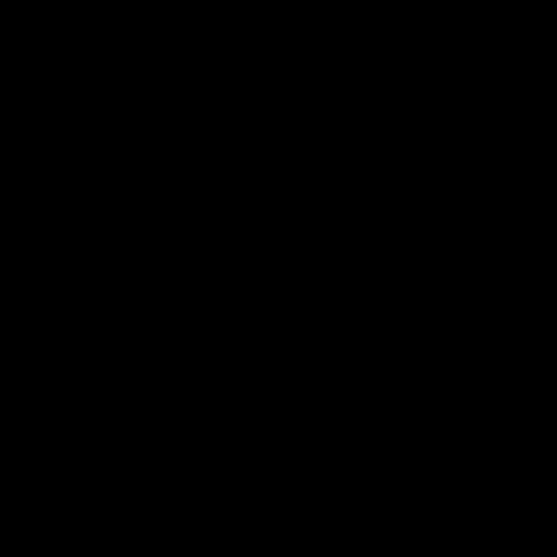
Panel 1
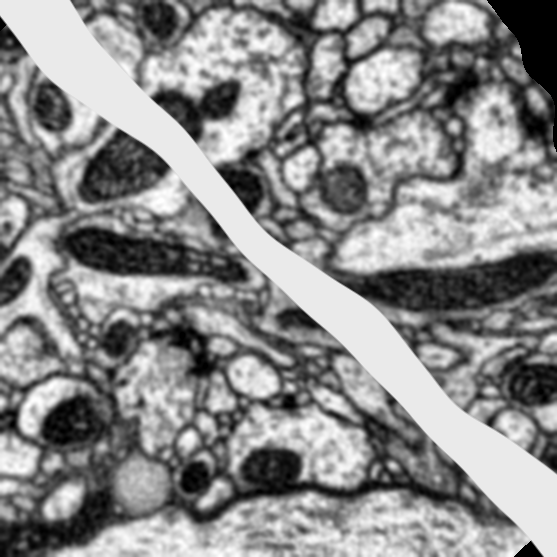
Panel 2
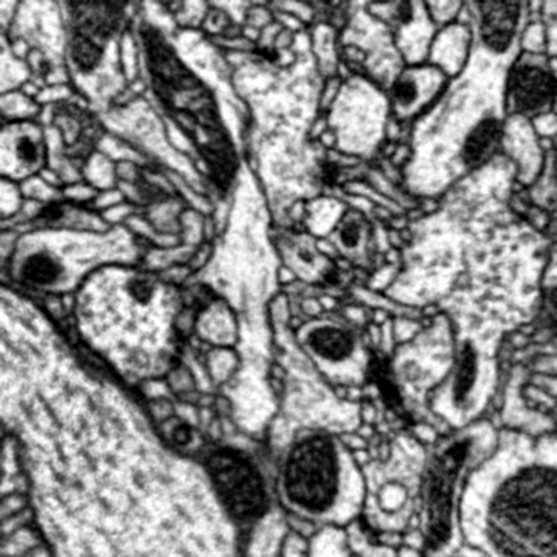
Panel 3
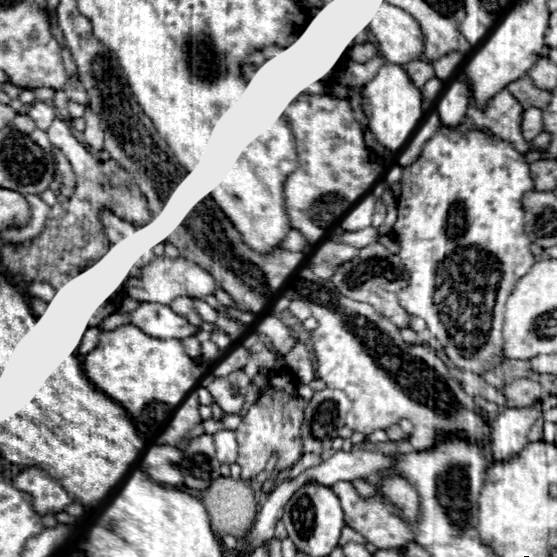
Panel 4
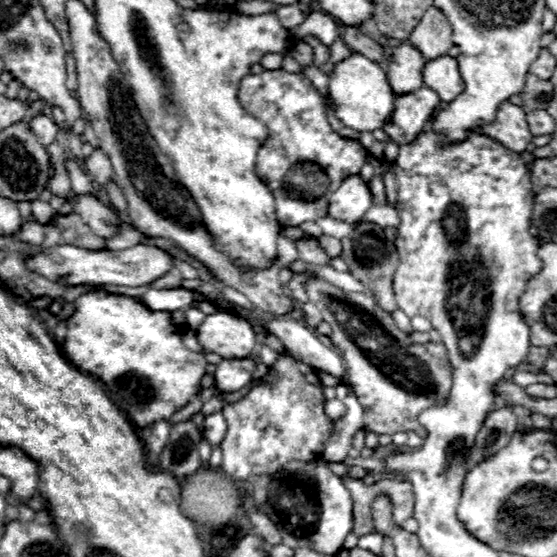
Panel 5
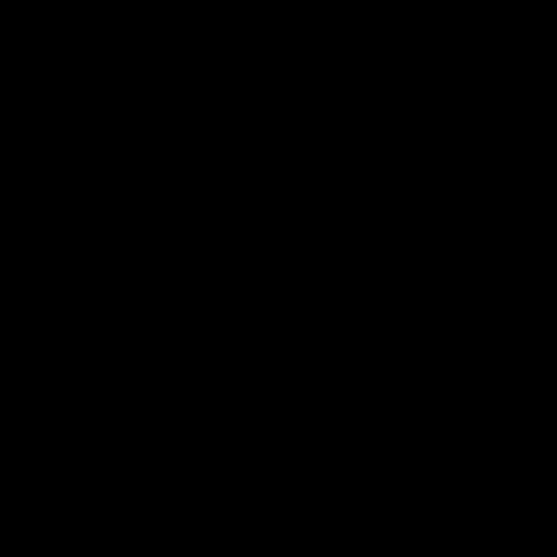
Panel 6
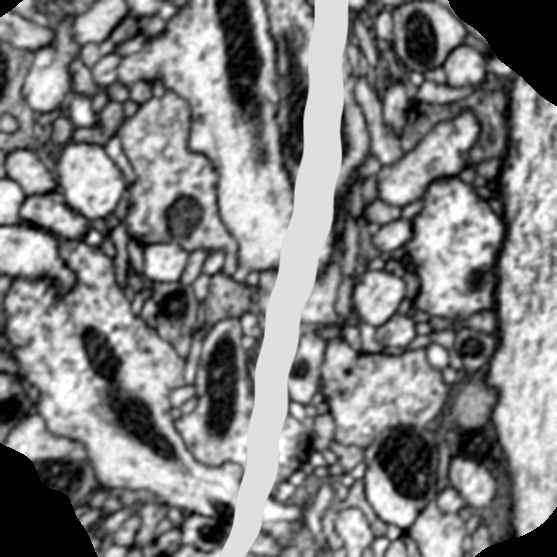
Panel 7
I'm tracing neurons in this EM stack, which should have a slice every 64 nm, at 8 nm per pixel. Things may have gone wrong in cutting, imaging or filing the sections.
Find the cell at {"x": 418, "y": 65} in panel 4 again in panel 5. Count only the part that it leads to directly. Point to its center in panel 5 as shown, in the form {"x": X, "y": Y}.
{"x": 372, "y": 50}

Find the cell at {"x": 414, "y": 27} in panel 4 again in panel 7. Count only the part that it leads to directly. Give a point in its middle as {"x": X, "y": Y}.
{"x": 47, "y": 84}

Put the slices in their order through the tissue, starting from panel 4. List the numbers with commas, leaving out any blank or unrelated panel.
4, 2, 5, 7, 3

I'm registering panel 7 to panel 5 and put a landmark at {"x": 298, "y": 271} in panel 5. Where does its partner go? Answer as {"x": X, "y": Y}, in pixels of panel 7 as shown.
{"x": 241, "y": 283}

